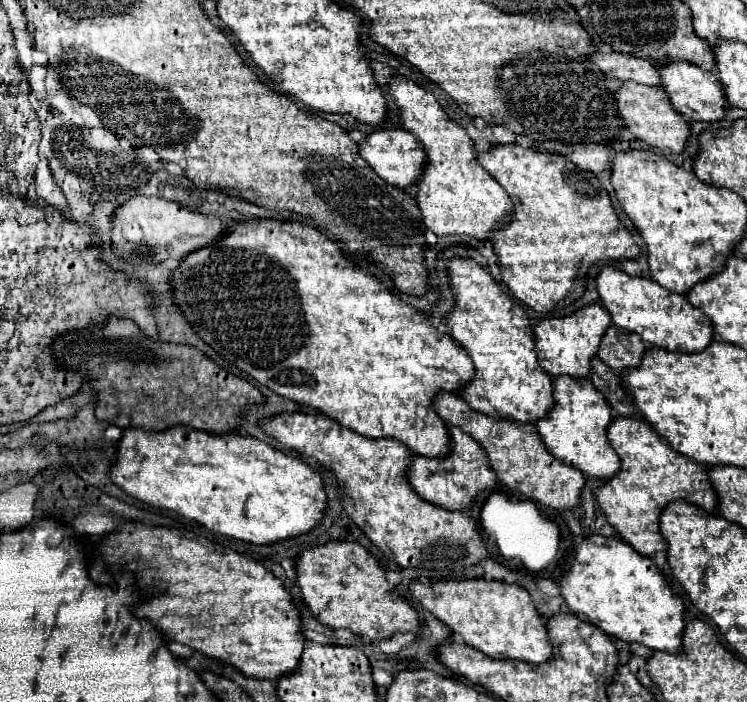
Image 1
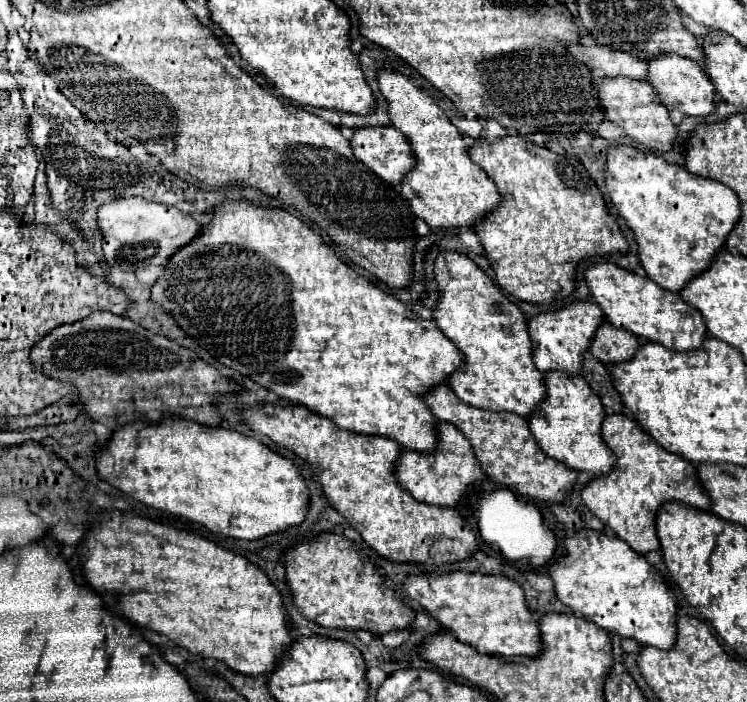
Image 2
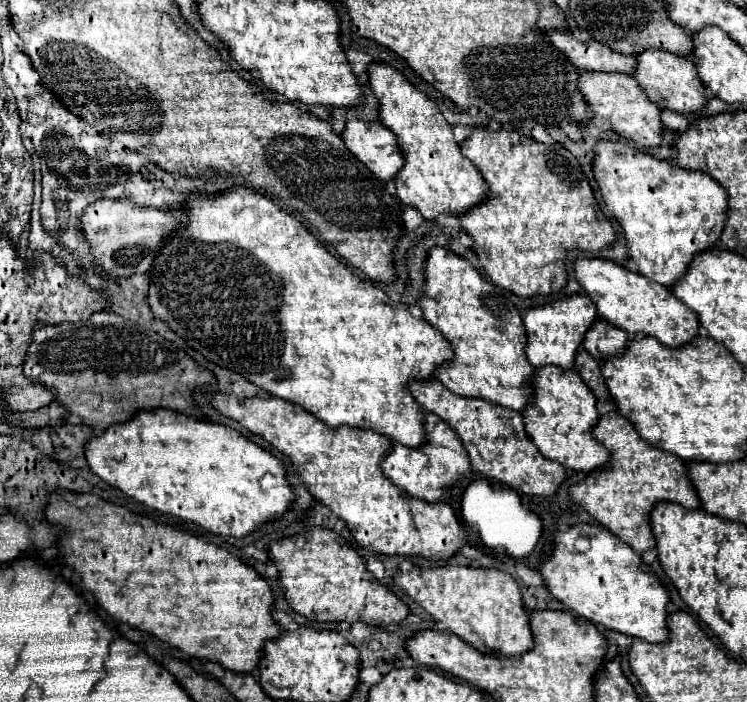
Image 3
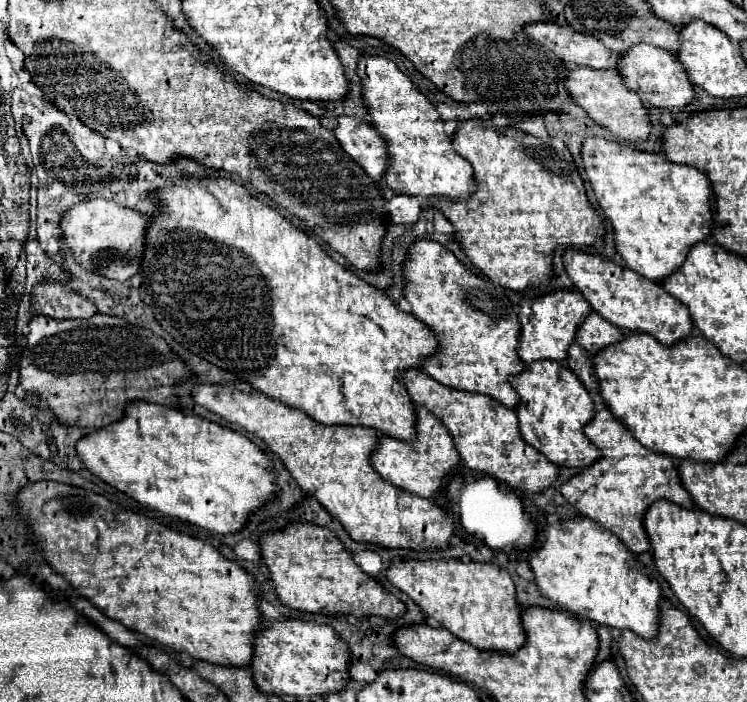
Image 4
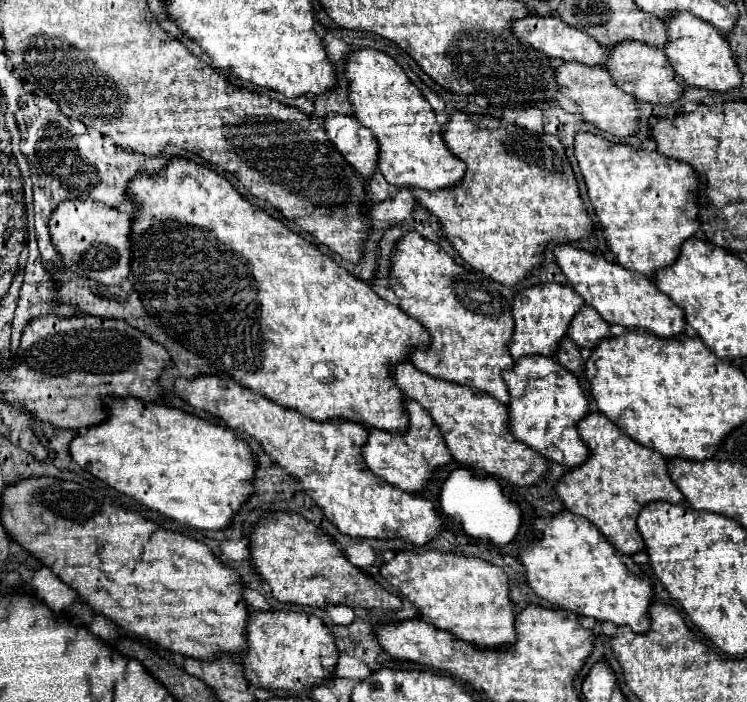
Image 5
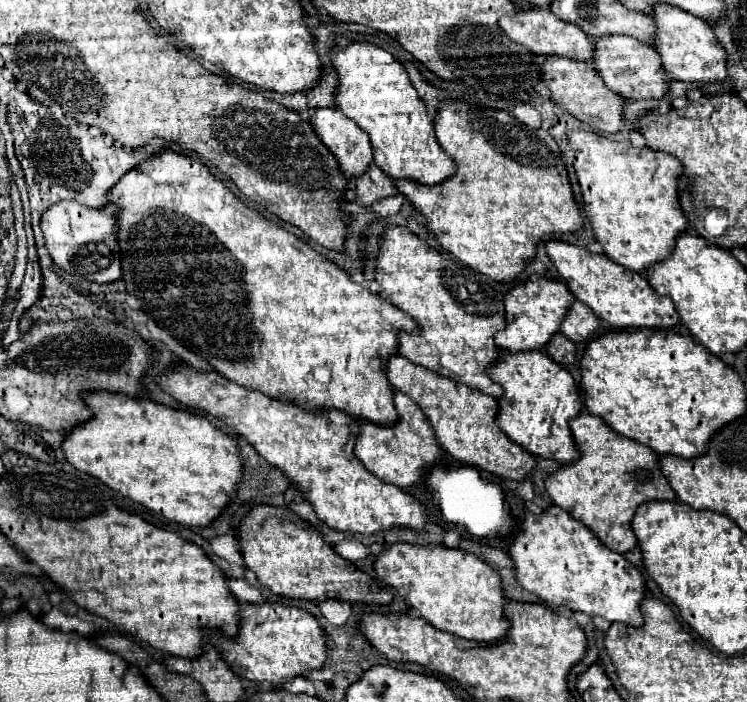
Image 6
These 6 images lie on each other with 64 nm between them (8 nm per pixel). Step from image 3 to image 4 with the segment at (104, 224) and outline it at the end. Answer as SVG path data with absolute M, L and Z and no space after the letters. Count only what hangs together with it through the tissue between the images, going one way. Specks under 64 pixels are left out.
M96 198L74 204L62 214L62 240L68 244L72 258L88 272L96 272L108 280L126 282L140 268L146 216L132 208Z

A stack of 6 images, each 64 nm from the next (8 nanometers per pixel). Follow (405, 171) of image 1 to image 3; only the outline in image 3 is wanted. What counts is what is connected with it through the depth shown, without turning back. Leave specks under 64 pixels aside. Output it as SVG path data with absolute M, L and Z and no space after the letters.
M348 120L340 136L344 138L346 148L378 180L388 182L402 168L402 156L394 134L386 126L380 126L376 120Z

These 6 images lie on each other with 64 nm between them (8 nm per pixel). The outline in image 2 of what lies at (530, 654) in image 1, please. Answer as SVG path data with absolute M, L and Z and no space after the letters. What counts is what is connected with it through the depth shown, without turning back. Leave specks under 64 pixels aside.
M454 570L448 574L408 574L404 578L404 590L414 598L422 608L430 612L432 618L440 622L442 628L456 634L458 640L478 648L482 654L492 656L536 656L540 652L540 630L532 612L524 602L524 592L520 584L504 574L480 574L480 572L464 572Z

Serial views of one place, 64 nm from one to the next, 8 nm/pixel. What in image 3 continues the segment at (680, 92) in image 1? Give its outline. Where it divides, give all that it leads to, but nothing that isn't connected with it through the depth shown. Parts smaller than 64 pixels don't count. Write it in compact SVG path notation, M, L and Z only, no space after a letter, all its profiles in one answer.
M658 48L642 50L634 58L638 66L634 68L632 76L658 108L662 110L668 108L674 112L698 112L706 104L706 90L696 74L694 64L688 58L682 58L682 56L676 56Z

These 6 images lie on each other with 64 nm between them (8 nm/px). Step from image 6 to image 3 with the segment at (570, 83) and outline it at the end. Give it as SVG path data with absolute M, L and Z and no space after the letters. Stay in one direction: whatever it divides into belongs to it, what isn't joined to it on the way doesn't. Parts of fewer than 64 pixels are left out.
M580 72L578 90L586 98L590 112L606 120L616 134L626 140L632 140L640 146L658 146L660 144L660 108L648 100L648 96L638 88L638 84L626 74L610 74L610 72Z

